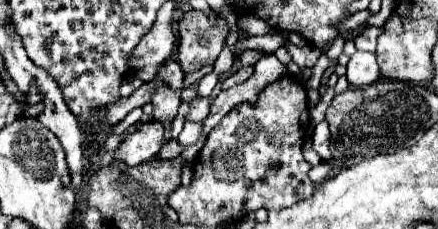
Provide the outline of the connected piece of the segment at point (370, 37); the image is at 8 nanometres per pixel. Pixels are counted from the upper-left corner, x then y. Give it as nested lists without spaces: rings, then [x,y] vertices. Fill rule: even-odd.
[[[367,27],[361,35],[355,37],[355,47],[361,51],[375,51],[377,47],[377,37],[383,29],[381,27]]]

